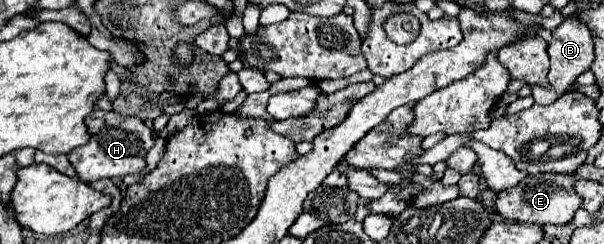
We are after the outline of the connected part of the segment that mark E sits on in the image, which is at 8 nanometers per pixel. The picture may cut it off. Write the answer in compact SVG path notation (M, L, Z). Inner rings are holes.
M538 173L536 177L526 177L522 185L498 193L496 211L510 221L538 223L538 225L566 225L574 219L574 213L582 207L582 197L574 193L576 175L564 173Z

